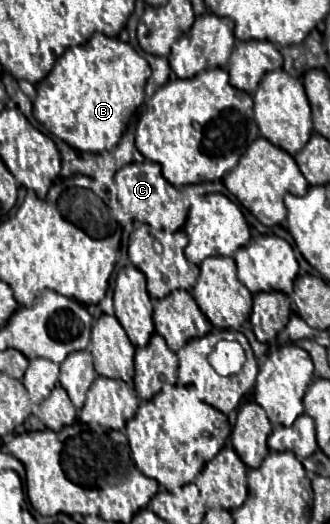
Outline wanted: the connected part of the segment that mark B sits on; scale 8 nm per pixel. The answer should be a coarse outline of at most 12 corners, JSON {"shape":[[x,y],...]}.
{"shape":[[104,34],[66,50],[32,114],[80,152],[112,150],[152,70]]}

